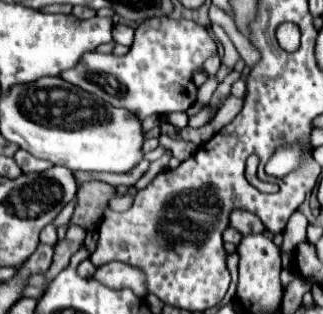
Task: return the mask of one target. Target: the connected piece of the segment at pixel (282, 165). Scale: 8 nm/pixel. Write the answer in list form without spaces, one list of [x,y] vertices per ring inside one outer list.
[[[283,148],[281,152],[273,154],[273,158],[265,166],[265,172],[269,176],[285,176],[289,170],[297,168],[297,156],[299,148]]]

